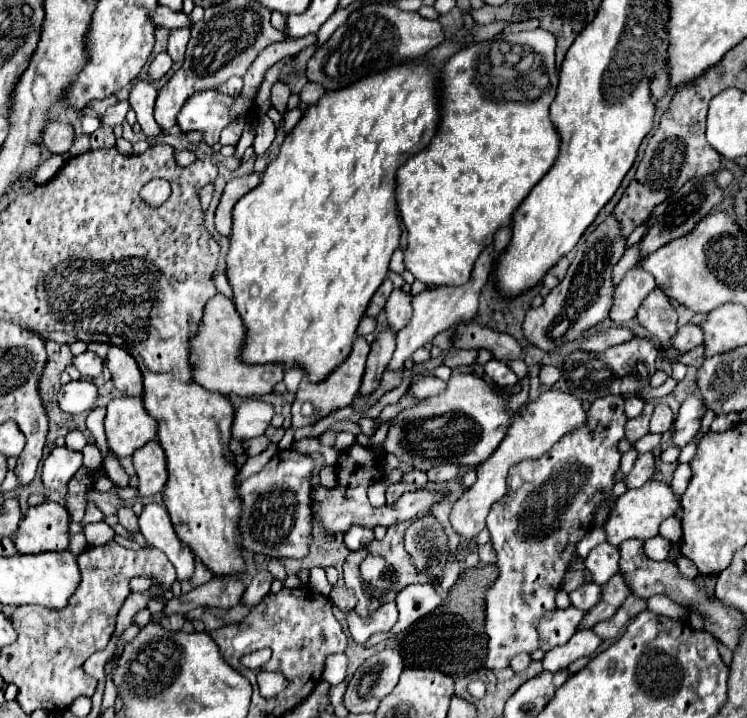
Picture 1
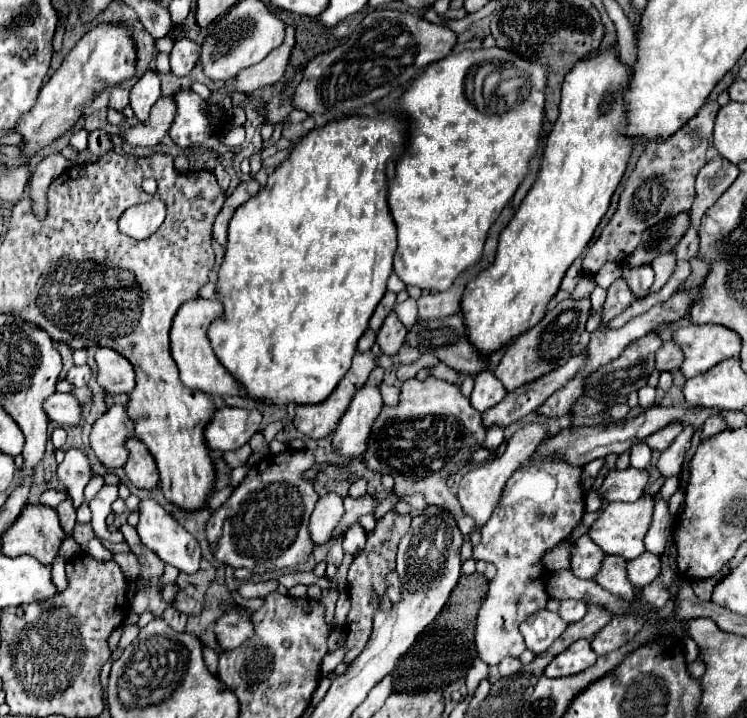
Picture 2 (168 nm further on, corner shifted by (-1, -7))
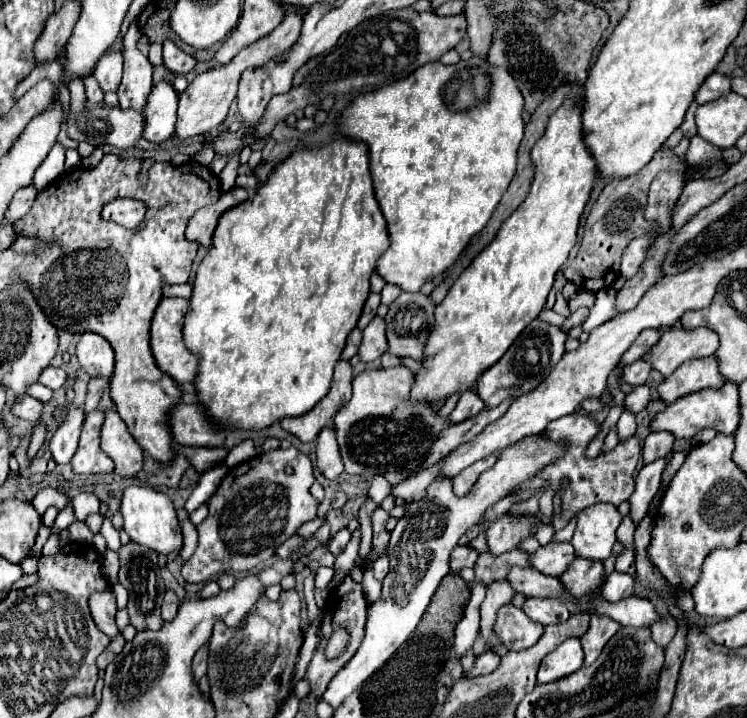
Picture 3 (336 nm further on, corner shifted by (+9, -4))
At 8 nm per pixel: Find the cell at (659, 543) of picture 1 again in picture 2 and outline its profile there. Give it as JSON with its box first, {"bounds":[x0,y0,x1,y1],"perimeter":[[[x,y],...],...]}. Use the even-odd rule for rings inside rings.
{"bounds":[627,551,661,591],"perimeter":[[[647,551],[639,555],[639,559],[627,563],[627,579],[637,591],[653,583],[659,577],[659,573],[661,573],[661,559]]]}

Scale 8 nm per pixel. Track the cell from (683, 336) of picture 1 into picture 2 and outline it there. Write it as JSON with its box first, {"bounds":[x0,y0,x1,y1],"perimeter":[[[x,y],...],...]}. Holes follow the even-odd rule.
{"bounds":[655,341,683,373],"perimeter":[[[667,341],[655,355],[655,369],[659,373],[673,371],[673,369],[679,369],[681,361],[683,361],[683,351],[679,351],[679,347],[675,347],[675,343]]]}

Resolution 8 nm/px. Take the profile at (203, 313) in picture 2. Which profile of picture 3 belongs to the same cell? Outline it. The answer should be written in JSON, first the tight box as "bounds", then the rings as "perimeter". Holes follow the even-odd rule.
{"bounds":[151,298,199,382],"perimeter":[[[163,298],[155,310],[151,322],[151,346],[157,366],[169,374],[175,382],[195,382],[199,374],[199,356],[193,354],[183,342],[183,318],[189,312],[189,300],[185,298]]]}

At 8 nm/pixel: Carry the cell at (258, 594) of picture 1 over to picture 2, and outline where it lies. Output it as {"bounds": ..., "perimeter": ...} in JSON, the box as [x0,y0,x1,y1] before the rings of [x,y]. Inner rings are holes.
{"bounds":[215,611,253,653],"perimeter":[[[229,611],[227,615],[221,615],[215,623],[215,637],[217,637],[221,653],[239,647],[249,637],[253,637],[249,615],[239,611]]]}

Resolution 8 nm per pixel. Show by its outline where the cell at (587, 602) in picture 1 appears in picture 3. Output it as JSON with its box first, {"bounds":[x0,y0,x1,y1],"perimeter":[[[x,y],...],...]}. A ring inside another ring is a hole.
{"bounds":[523,598,569,626],"perimeter":[[[527,598],[525,606],[523,606],[525,614],[535,620],[541,622],[545,626],[549,624],[563,624],[569,618],[567,608],[559,602],[559,600],[547,600],[547,598]]]}

